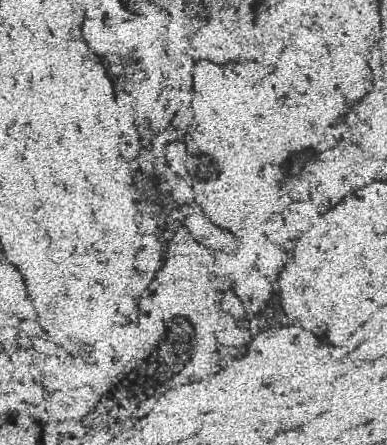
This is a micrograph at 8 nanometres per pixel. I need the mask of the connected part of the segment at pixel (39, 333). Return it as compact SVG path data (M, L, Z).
M29 322L29 324L23 324L21 326L21 334L23 336L27 336L27 338L31 338L31 340L35 340L35 338L45 338L45 332L41 330L41 326L35 322Z

